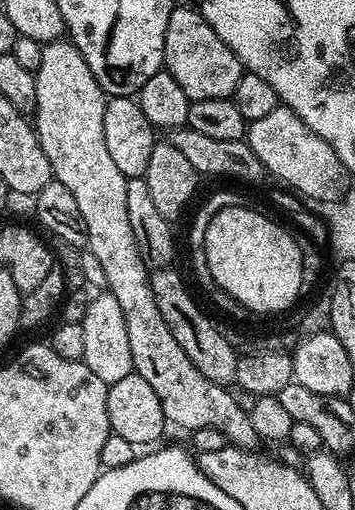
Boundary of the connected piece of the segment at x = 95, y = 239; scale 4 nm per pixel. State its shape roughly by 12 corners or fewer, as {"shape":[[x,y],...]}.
{"shape":[[70,39],[43,45],[35,133],[121,305],[164,421],[260,439],[189,362],[137,250],[108,97]]}

